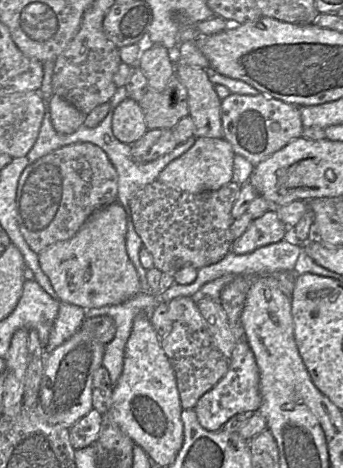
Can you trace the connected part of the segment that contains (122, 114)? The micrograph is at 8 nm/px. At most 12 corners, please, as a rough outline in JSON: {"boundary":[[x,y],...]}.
{"boundary":[[130,97],[113,111],[112,131],[132,145],[148,131]]}

